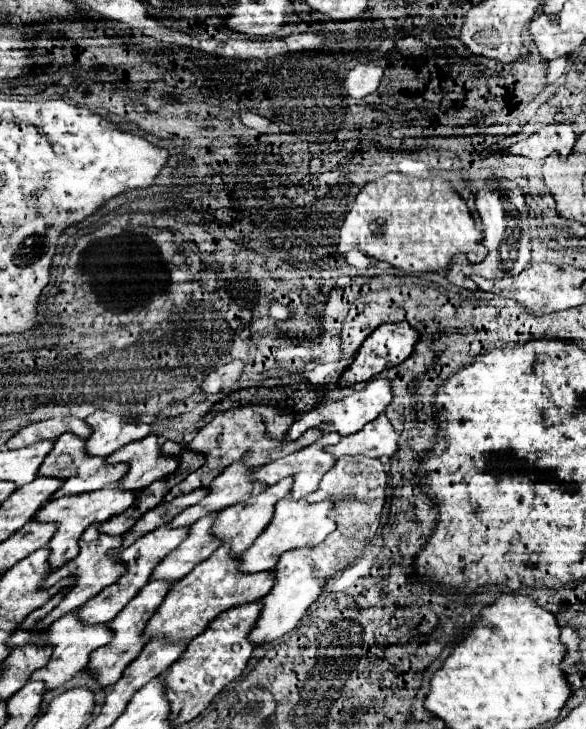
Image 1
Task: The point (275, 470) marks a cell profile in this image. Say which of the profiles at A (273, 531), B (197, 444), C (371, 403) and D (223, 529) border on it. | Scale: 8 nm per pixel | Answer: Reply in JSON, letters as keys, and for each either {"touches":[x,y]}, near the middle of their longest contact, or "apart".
{"A":{"touches":[296,498]},"B":{"touches":[289,453]},"C":{"touches":[334,431]},"D":{"touches":[281,479]}}

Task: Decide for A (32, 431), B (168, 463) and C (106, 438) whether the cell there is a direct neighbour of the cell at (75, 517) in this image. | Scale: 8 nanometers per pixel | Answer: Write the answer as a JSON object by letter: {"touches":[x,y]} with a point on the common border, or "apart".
{"A":"apart","B":{"touches":[126,488]},"C":"apart"}

